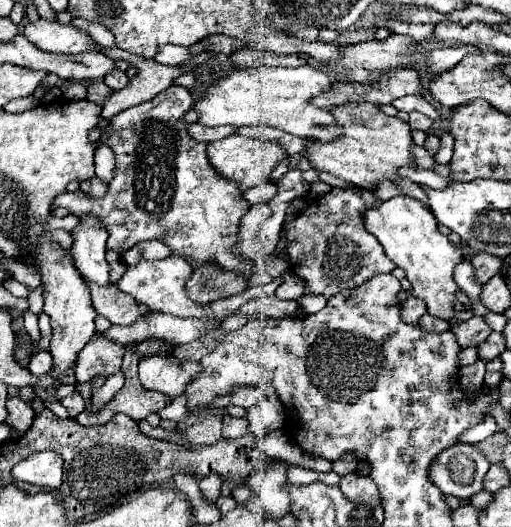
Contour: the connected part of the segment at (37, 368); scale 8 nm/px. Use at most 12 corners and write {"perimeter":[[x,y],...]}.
{"perimeter":[[36,351],[30,357],[30,373],[40,377],[52,371],[52,355]]}

